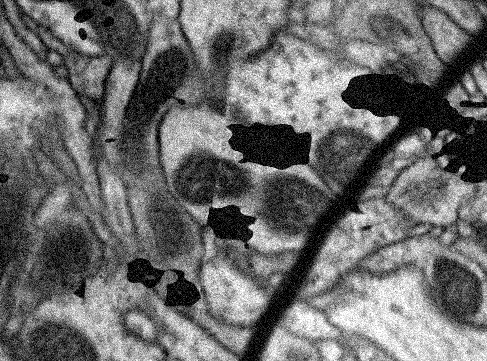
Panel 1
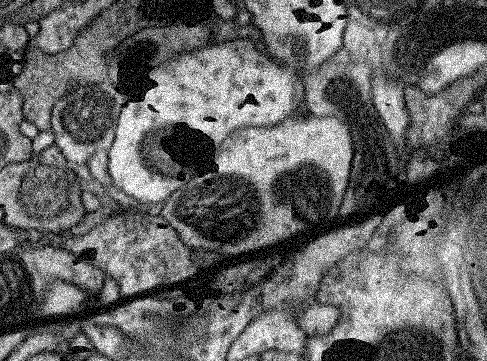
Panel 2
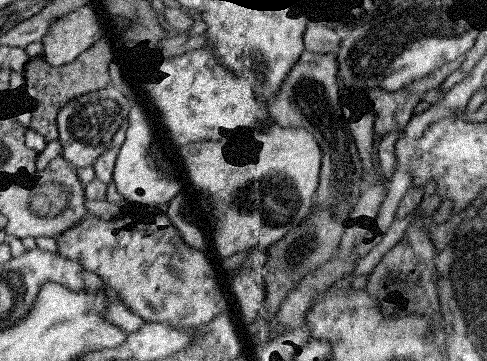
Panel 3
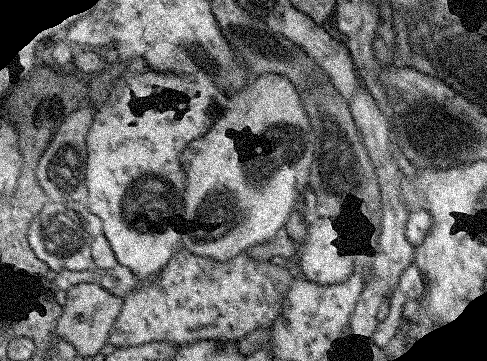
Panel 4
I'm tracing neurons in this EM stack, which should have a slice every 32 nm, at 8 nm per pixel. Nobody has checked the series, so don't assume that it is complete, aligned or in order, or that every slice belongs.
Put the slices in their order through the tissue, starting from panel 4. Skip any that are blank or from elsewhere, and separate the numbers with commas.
4, 1, 3, 2

